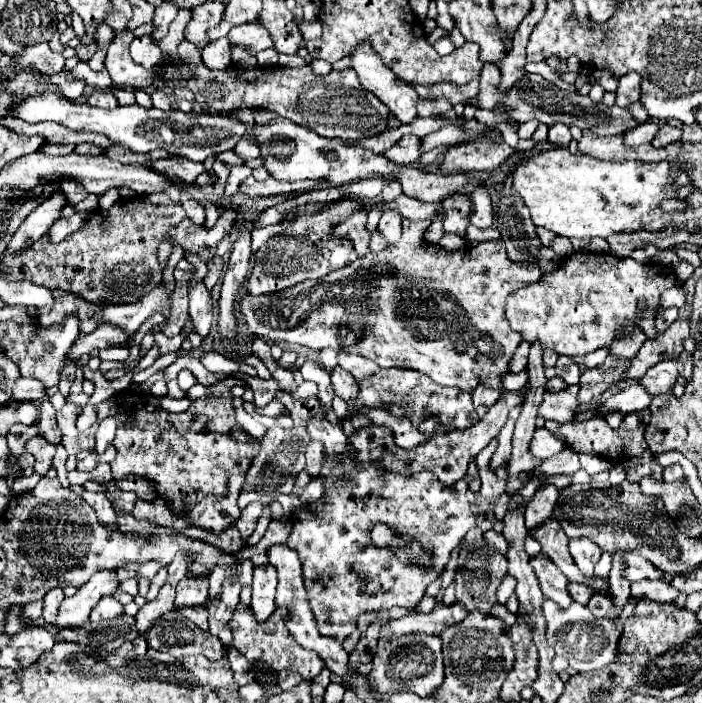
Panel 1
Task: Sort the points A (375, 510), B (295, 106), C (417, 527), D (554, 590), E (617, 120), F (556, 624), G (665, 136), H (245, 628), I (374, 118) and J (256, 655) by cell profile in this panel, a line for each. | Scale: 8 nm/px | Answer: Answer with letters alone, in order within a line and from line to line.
A C
B I
D
E
F
G
H J

